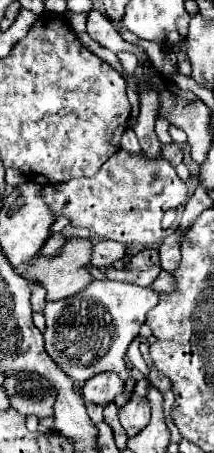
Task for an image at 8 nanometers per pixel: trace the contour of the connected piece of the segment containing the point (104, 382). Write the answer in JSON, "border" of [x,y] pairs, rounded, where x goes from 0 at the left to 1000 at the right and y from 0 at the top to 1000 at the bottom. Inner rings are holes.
{"border":[[[481,819],[481,828],[435,828],[425,837],[407,837],[407,845],[388,845],[388,876],[463,894],[528,885],[537,872],[565,863],[575,863],[575,841],[519,819]]]}

